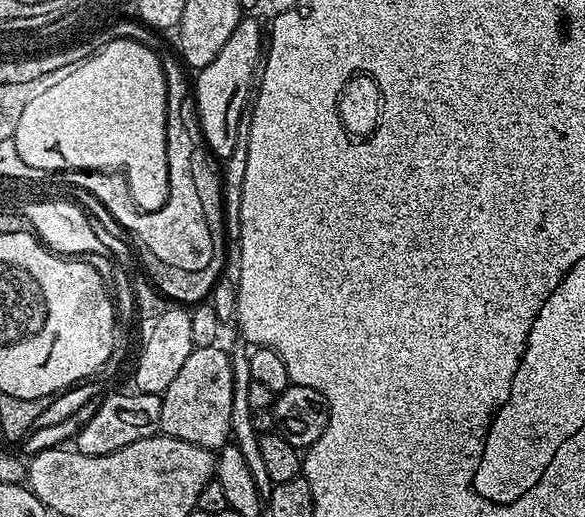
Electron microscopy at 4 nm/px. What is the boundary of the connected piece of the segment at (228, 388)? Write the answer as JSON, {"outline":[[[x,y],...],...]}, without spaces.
{"outline":[[[222,347],[194,348],[189,359],[181,366],[177,378],[169,382],[169,386],[161,394],[161,422],[159,427],[162,435],[181,438],[181,442],[196,444],[202,448],[218,450],[232,439],[231,422],[233,409],[233,364],[232,357],[222,352]]]}

